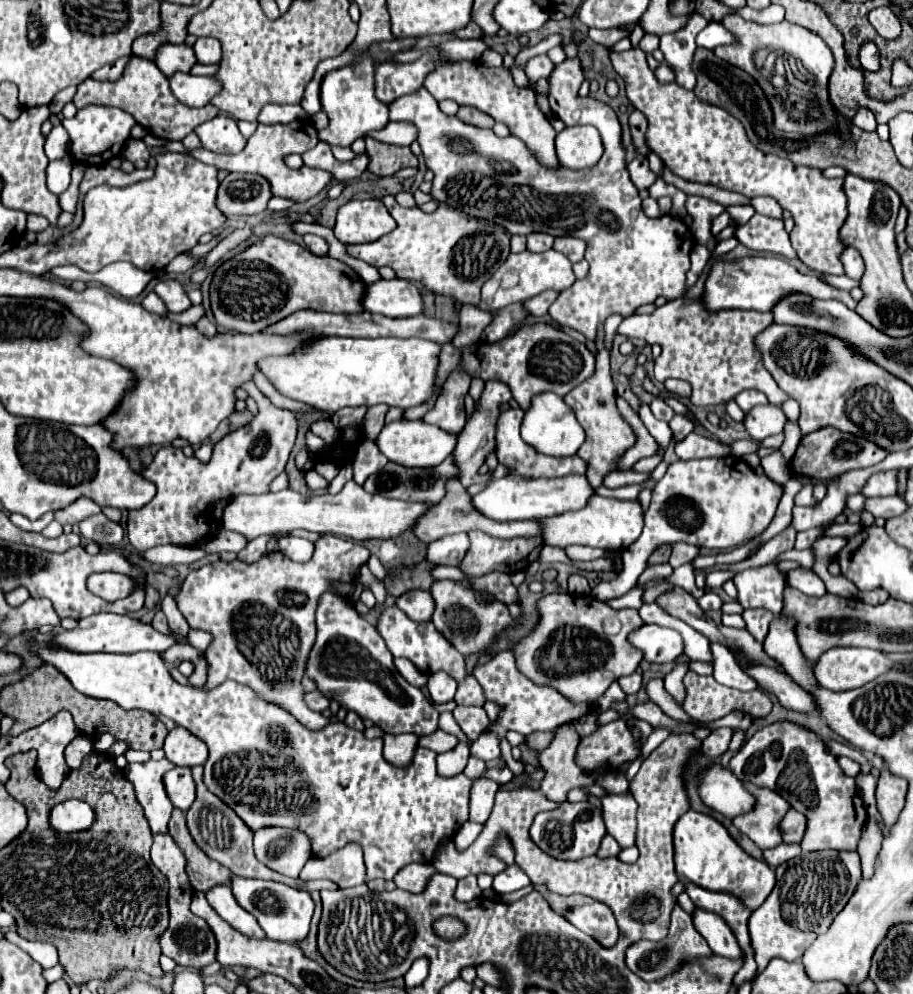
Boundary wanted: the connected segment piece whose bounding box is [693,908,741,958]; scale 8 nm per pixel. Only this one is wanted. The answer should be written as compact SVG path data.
M695 908L693 922L695 922L695 930L707 940L713 954L725 958L741 956L741 948L735 940L735 934L731 932L731 928L727 928L727 924L723 924L721 916L715 916L715 912L703 912Z

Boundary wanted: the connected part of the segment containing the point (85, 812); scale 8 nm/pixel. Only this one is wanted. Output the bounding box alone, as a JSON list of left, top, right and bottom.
[49,800,95,832]

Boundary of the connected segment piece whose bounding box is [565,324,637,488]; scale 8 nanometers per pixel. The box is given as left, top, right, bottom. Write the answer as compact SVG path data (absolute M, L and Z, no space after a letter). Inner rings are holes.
M603 324L599 326L599 336L595 338L595 348L597 348L597 364L595 364L595 372L593 376L589 376L583 384L579 384L577 388L573 388L567 396L565 396L565 404L573 408L579 424L583 426L583 430L587 432L587 438L583 442L583 446L579 448L577 456L581 460L587 462L587 480L593 488L599 488L603 484L603 476L607 472L619 470L619 458L623 456L623 452L627 452L627 448L631 448L637 440L633 428L623 420L623 416L619 414L617 406L615 406L615 384L611 380L611 372L609 372L609 352L605 348L605 330Z

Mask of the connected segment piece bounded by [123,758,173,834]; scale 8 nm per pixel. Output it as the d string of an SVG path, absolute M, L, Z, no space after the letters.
M167 758L159 762L149 760L143 764L139 762L127 764L123 768L123 774L127 774L129 782L133 784L137 792L137 800L143 806L145 818L153 834L167 834L167 822L169 822L173 806L163 786L163 774L169 772L171 768L173 764Z

